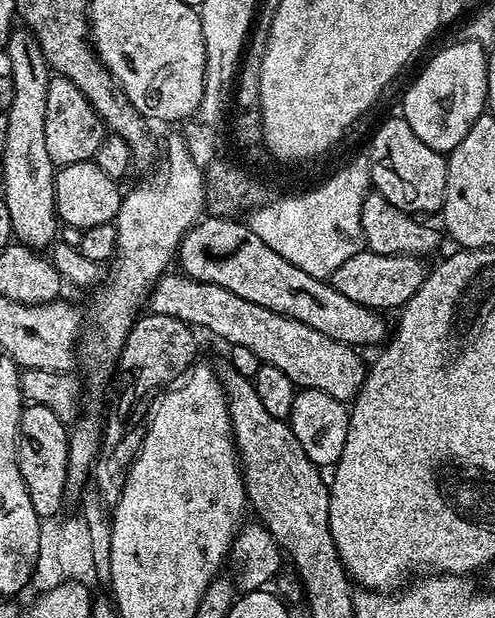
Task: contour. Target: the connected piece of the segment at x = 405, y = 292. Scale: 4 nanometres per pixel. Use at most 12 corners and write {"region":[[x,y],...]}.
{"region":[[362,249],[336,266],[342,297],[388,313],[418,293],[423,258]]}

